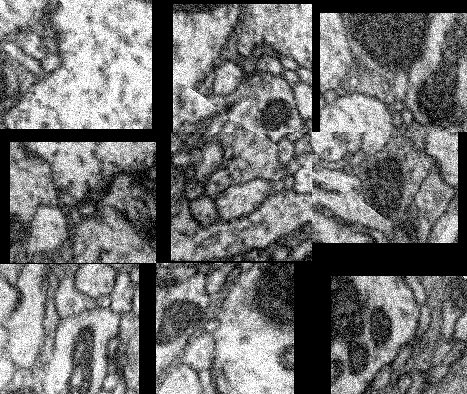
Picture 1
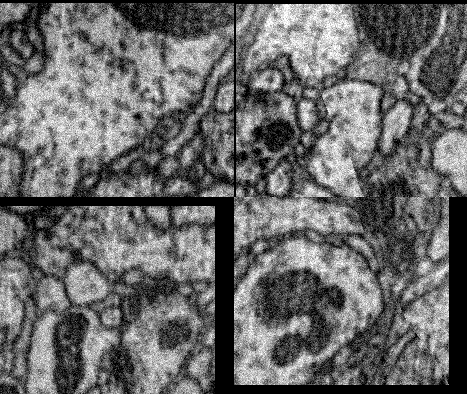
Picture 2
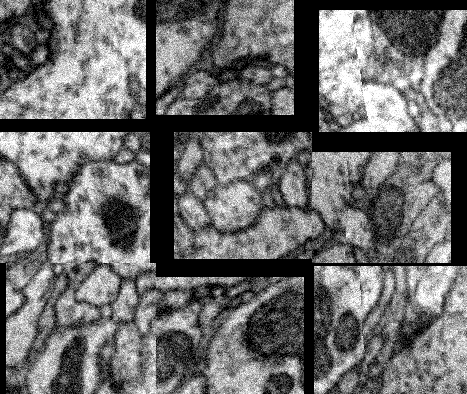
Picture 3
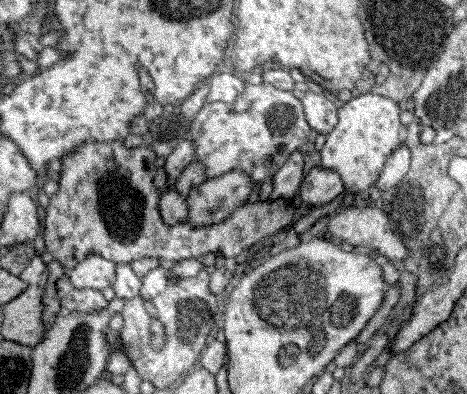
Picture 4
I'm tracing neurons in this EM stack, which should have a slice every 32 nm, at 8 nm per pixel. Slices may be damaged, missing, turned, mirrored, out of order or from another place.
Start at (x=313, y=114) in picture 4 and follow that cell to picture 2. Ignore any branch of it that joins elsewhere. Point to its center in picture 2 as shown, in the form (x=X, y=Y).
(x=308, y=119)

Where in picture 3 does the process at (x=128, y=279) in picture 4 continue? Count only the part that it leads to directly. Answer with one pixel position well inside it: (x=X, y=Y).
(x=125, y=307)

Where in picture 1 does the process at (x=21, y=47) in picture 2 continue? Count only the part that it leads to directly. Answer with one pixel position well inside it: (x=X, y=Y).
(x=34, y=46)

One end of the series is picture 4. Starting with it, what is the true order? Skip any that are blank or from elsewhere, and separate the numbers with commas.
4, 3, 1, 2

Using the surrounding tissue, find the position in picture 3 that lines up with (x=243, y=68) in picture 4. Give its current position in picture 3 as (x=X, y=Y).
(x=223, y=68)

